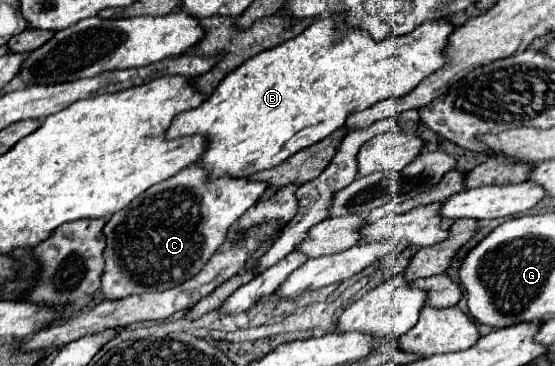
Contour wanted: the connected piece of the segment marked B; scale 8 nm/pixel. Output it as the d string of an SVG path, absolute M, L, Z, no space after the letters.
M341 16L321 18L303 30L299 36L283 42L271 50L259 52L251 60L243 62L239 68L229 72L215 92L197 108L177 114L165 132L165 138L181 138L199 134L205 138L207 148L195 162L199 168L207 170L209 178L249 178L255 172L275 168L283 164L295 152L317 144L319 140L341 128L349 114L365 110L379 100L397 98L411 92L421 80L439 70L445 64L443 48L453 32L451 24L445 20L431 20L417 26L405 36L387 36L381 42L371 40L367 32L349 30L343 26Z

